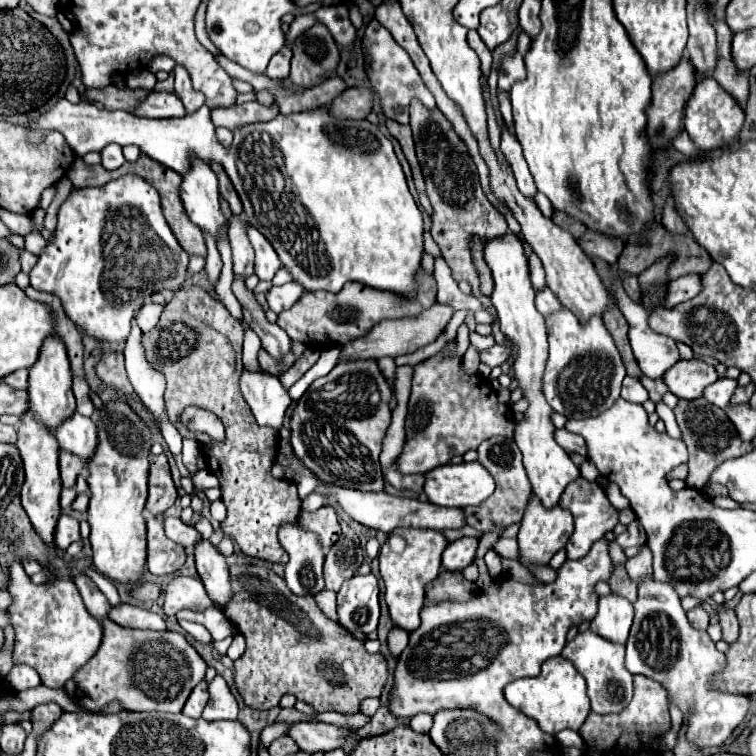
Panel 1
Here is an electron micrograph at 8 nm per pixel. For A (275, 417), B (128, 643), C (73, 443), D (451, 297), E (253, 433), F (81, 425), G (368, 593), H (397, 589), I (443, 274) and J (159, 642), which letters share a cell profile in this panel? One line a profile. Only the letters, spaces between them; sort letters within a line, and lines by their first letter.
A
B J
C F
D I
E
G
H

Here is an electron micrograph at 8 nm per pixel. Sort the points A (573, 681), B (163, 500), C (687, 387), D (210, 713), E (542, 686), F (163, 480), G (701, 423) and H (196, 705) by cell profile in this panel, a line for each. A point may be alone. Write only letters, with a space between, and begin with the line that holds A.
A E
B F
C
D
G
H

